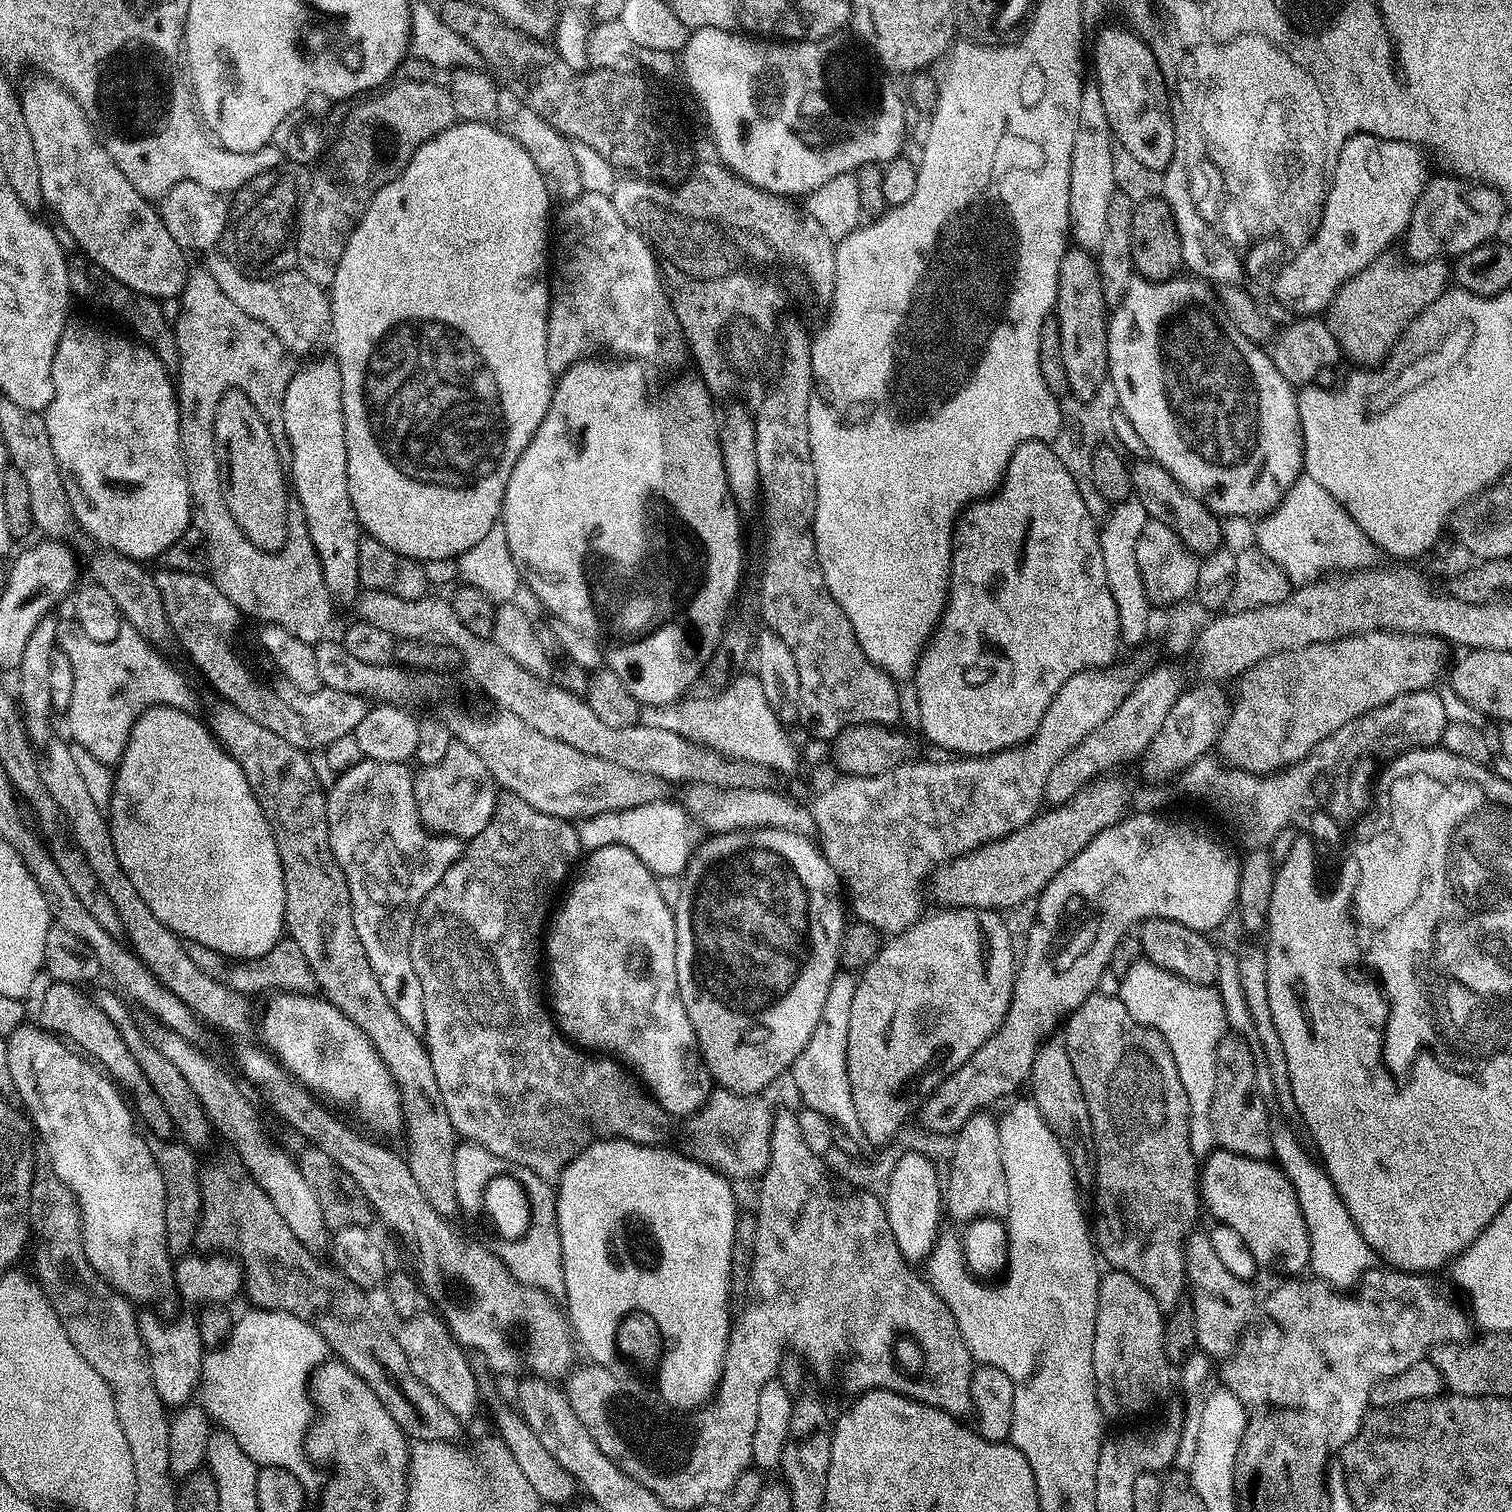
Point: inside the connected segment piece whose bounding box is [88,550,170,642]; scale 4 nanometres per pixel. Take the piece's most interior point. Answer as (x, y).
(134, 590)

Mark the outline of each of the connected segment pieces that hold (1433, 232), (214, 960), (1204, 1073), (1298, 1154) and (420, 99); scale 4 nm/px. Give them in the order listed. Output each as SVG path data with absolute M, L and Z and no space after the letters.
M1433 175L1429 179L1402 237L1403 255L1417 264L1443 256L1455 258L1489 243L1504 220L1506 201L1495 188L1462 180L1459 176L1443 175Z
M281 938L274 950L266 950L258 958L235 960L232 956L218 954L218 950L210 950L210 946L189 943L187 945L190 962L206 974L206 978L214 978L214 982L222 982L226 990L234 990L240 996L255 998L277 992L297 992L303 996L311 996L317 991L314 970L310 970L310 962L306 962L306 954L298 947L298 942L290 938Z
M1142 958L1134 962L1134 966L1130 966L1130 970L1126 970L1120 980L1119 997L1134 1022L1161 1032L1164 1041L1170 1046L1174 1062L1178 1066L1178 1078L1182 1078L1182 1090L1186 1090L1186 1098L1190 1102L1190 1150L1197 1158L1208 1157L1216 1148L1214 1130L1210 1130L1210 1106L1214 1102L1216 1089L1216 1047L1229 1031L1220 989L1210 984L1186 982L1186 978L1170 974L1170 970L1162 970L1162 966L1154 966L1154 962Z
M1278 1122L1272 1124L1272 1156L1294 1186L1302 1218L1306 1218L1306 1230L1310 1234L1308 1268L1311 1275L1337 1290L1352 1290L1361 1283L1360 1275L1363 1272L1368 1274L1373 1271L1374 1253L1366 1238L1358 1234L1358 1226L1354 1226L1342 1198L1334 1190L1323 1167L1314 1159L1313 1153L1309 1152L1300 1145L1300 1140L1292 1133L1290 1125Z
M404 80L401 84L395 84L359 101L361 104L345 118L344 125L340 128L340 137L337 138L333 148L331 145L326 159L319 165L321 168L316 173L314 171L311 173L307 192L300 201L296 218L296 249L298 250L296 263L300 267L300 272L310 278L310 282L321 286L330 286L334 282L334 274L338 270L342 250L346 250L346 242L352 231L356 229L362 214L370 206L374 194L378 194L378 190L382 190L386 182L390 182L407 166L412 155L426 141L434 139L442 130L457 123L454 102L450 98L447 87L440 85L439 88L438 85L427 84L424 80Z

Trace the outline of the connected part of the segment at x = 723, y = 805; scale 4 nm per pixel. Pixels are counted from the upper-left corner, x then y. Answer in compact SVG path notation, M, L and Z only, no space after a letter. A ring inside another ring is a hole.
M688 784L682 807L692 815L701 829L709 833L751 832L754 828L790 830L811 837L814 832L812 816L803 803L795 804L788 796L779 796L772 788L720 788L717 784ZM709 828L709 829L708 829Z

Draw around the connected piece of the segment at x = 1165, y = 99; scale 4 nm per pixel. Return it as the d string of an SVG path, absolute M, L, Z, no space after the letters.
M1127 26L1104 28L1096 36L1096 45L1091 45L1090 60L1096 63L1094 82L1102 94L1102 110L1112 127L1115 143L1130 150L1145 166L1167 168L1174 160L1174 104L1148 43Z

